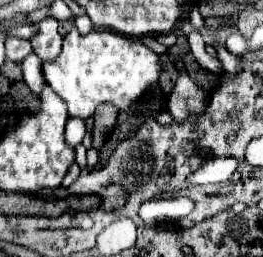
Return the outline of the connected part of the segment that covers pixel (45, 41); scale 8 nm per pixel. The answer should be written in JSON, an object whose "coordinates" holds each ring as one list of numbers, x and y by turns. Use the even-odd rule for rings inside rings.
{"coordinates":[[43,19,41,23,37,23,39,33,31,39,33,45,33,53,37,57,57,57,57,53,61,53,61,35,57,31,59,21,57,19]]}

